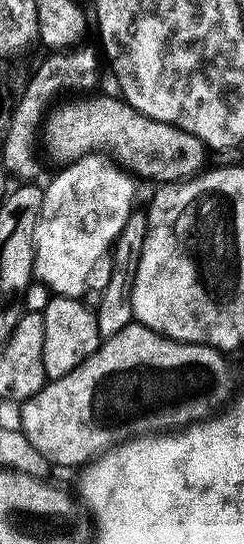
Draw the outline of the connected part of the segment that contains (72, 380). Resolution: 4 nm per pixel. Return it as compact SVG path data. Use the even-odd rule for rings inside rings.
M130 324L115 336L104 339L101 347L81 366L76 366L67 376L46 381L35 396L20 403L21 422L19 429L35 444L35 448L54 467L77 466L88 463L98 453L99 435L91 420L91 395L95 384L103 381L106 371L117 370L121 367L134 367L138 363L153 366L178 366L186 362L209 362L216 366L219 351L209 347L208 350L193 350L193 342L184 342L181 346L169 346L169 338L164 334L153 338L153 330L140 324ZM81 462L81 463L80 463Z

